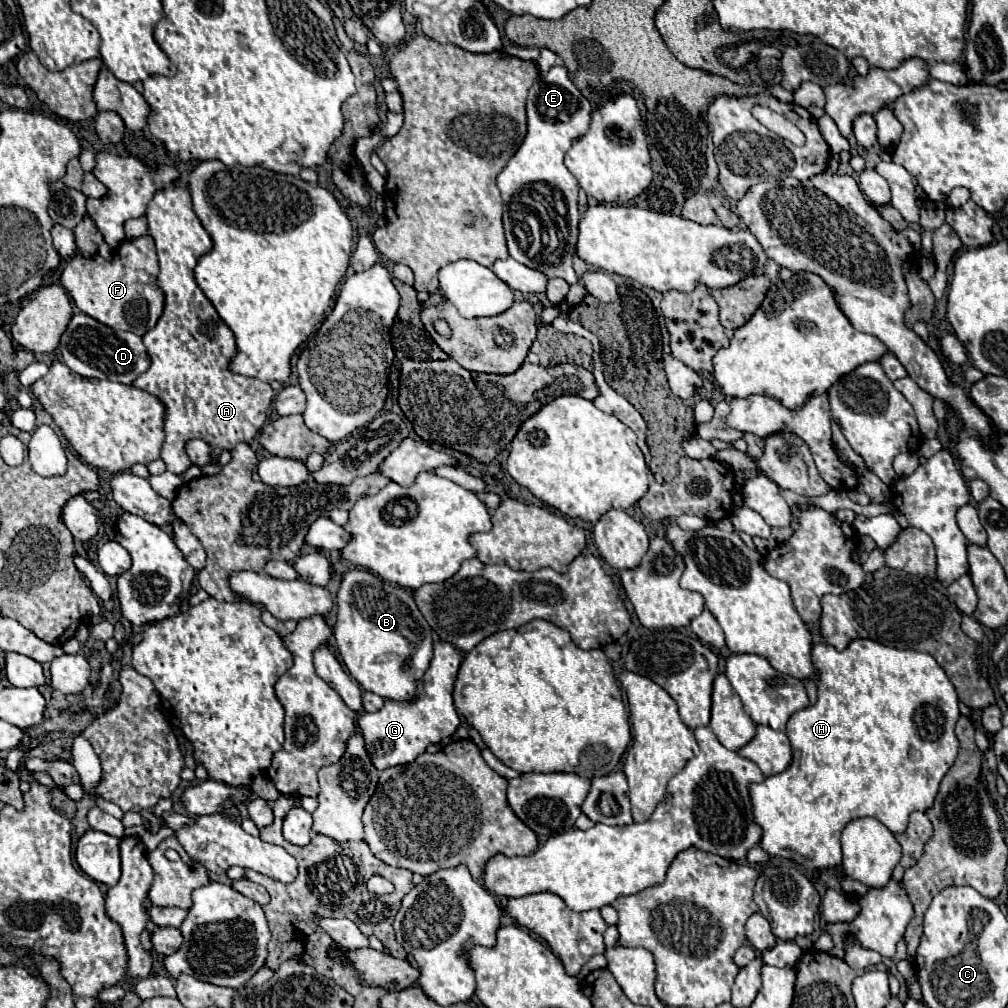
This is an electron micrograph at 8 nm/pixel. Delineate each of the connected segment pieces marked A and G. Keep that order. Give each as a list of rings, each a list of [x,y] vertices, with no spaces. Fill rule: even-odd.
[[[172,186],[158,190],[148,204],[146,218],[148,218],[148,234],[156,242],[156,252],[160,262],[160,274],[156,280],[164,292],[164,312],[158,324],[144,334],[144,346],[148,350],[152,364],[144,374],[138,376],[134,386],[158,396],[166,404],[166,424],[164,424],[166,442],[162,446],[162,460],[166,462],[168,472],[184,474],[190,468],[190,460],[184,452],[186,440],[192,438],[204,440],[210,446],[210,454],[214,460],[218,460],[224,450],[234,450],[234,446],[242,442],[250,444],[266,422],[266,412],[270,408],[274,390],[268,382],[230,372],[230,362],[238,352],[234,332],[224,324],[212,302],[204,296],[204,292],[198,288],[194,280],[194,266],[202,254],[210,252],[212,240],[210,234],[202,228],[198,216],[194,216],[188,188]]]
[[[438,642],[434,646],[434,658],[430,668],[420,680],[420,690],[410,702],[386,700],[384,708],[376,714],[360,714],[356,724],[366,744],[366,752],[376,770],[386,770],[392,766],[414,762],[428,744],[436,744],[442,738],[448,738],[460,726],[460,718],[452,704],[452,688],[462,662],[462,654],[450,644]]]

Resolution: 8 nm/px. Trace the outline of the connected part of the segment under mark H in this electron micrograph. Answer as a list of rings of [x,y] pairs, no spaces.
[[[854,640],[842,652],[830,644],[816,644],[812,648],[812,664],[820,678],[818,702],[796,712],[786,726],[794,752],[790,766],[758,784],[752,782],[748,790],[754,822],[762,828],[758,846],[768,856],[788,858],[804,866],[812,880],[816,880],[822,870],[840,866],[842,852],[838,842],[850,820],[872,816],[892,834],[902,834],[910,812],[926,810],[934,804],[938,784],[958,756],[954,726],[960,712],[952,682],[936,660],[924,652],[896,650],[874,640]]]

